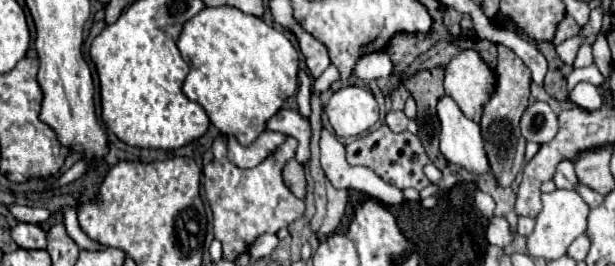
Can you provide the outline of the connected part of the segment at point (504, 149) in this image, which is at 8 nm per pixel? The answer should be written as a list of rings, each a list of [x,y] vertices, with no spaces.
[[[497,44],[497,54],[499,54],[497,56],[499,64],[495,70],[497,84],[495,84],[495,92],[481,116],[481,136],[485,140],[485,152],[491,162],[491,172],[495,174],[495,178],[501,186],[509,186],[523,168],[527,140],[523,140],[523,134],[519,132],[519,120],[529,104],[531,70],[523,64],[521,58],[517,58],[517,54],[513,50],[509,50],[503,44]]]

